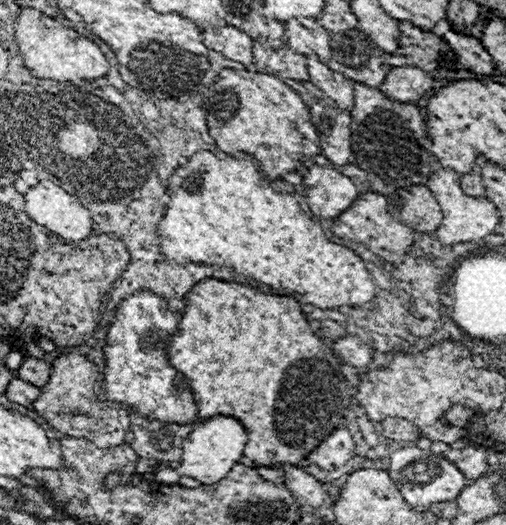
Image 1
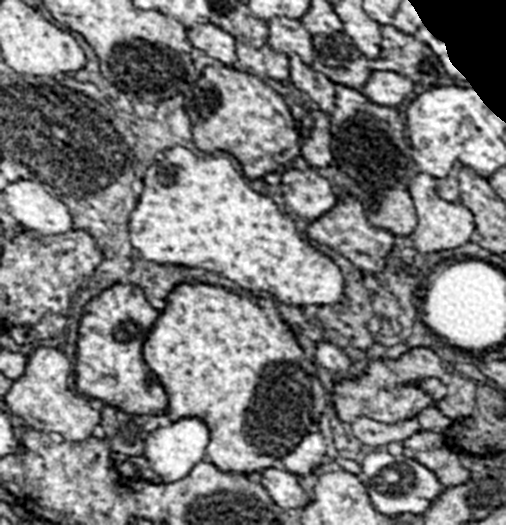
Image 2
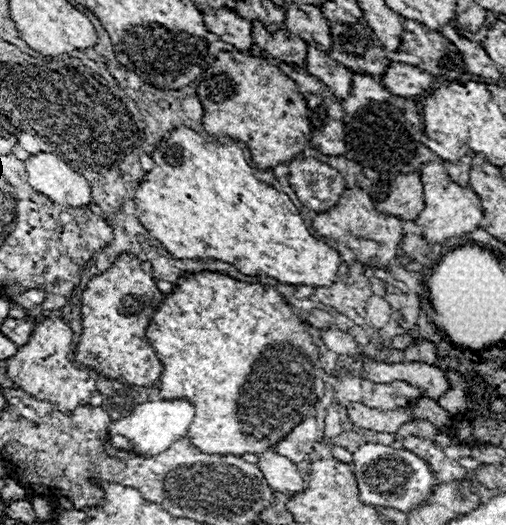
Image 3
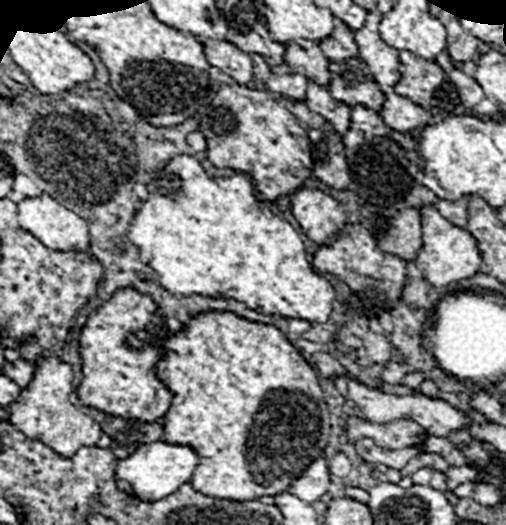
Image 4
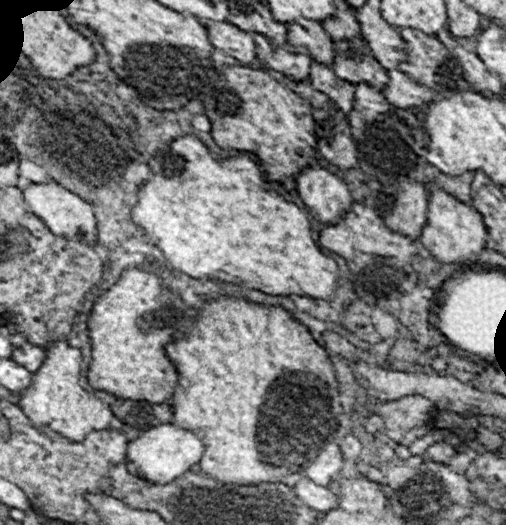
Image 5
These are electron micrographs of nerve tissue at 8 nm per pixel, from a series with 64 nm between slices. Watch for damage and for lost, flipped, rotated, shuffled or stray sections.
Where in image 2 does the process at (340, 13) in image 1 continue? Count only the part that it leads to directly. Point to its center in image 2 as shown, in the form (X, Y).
(322, 20)

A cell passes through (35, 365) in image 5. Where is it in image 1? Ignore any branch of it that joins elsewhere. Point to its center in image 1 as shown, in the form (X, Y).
(37, 371)

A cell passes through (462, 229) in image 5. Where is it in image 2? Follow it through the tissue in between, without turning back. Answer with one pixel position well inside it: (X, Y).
(443, 226)

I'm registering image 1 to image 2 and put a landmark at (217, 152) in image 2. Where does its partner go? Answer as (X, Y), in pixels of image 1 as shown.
(239, 155)

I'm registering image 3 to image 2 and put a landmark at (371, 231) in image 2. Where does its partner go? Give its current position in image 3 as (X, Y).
(378, 217)

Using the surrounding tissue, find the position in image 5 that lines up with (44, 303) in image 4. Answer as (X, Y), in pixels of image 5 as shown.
(51, 287)

